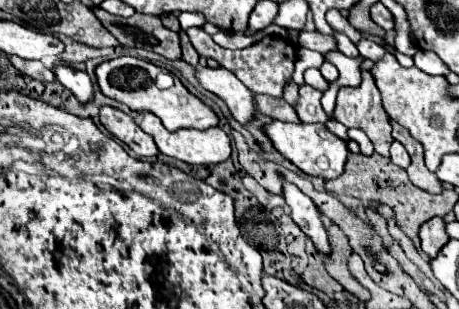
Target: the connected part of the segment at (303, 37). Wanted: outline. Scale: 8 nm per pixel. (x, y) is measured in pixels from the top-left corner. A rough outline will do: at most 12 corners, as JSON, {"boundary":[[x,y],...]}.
{"boundary":[[302,32],[300,46],[324,54],[334,50],[332,36]]}

